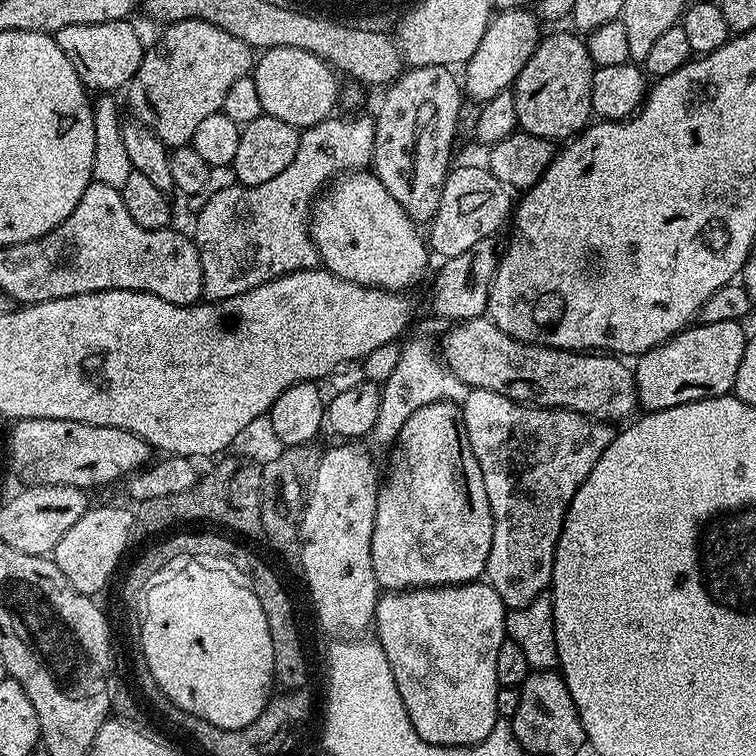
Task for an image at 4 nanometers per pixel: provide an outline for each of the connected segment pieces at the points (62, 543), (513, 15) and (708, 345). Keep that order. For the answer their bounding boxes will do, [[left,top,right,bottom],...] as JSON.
[[50,507,134,597],[462,8,542,102],[634,320,748,412]]

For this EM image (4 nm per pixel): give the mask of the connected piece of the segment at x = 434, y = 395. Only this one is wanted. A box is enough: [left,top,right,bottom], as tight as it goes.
[370,340,469,445]

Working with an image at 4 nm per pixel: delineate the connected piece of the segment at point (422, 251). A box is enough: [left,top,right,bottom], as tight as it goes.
[310,170,430,292]

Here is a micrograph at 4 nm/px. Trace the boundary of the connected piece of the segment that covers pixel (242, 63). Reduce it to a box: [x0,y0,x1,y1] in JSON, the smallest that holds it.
[127,20,254,150]

